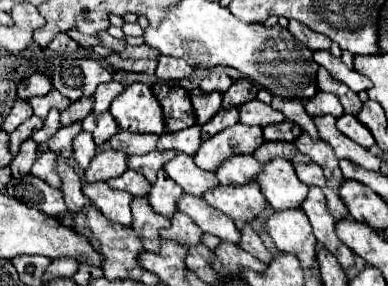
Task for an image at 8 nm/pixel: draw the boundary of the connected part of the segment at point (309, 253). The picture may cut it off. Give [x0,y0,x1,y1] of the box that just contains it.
[266,209,316,267]

